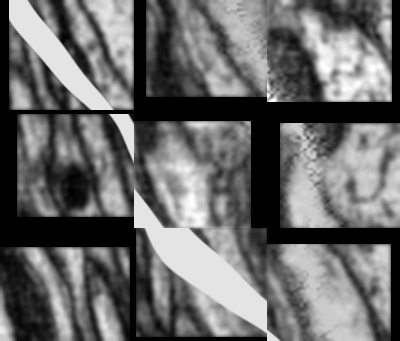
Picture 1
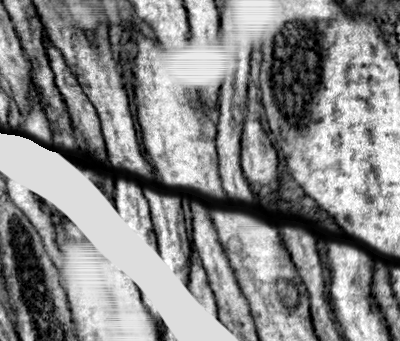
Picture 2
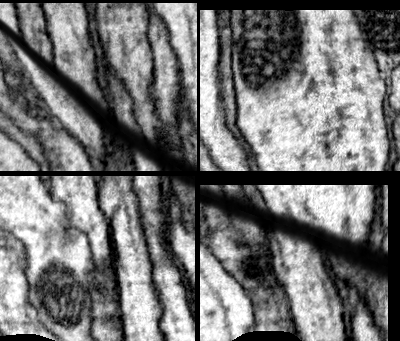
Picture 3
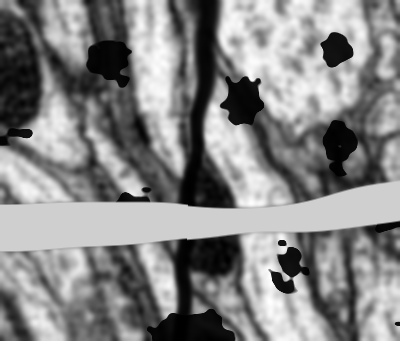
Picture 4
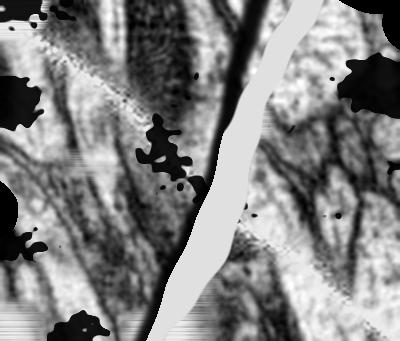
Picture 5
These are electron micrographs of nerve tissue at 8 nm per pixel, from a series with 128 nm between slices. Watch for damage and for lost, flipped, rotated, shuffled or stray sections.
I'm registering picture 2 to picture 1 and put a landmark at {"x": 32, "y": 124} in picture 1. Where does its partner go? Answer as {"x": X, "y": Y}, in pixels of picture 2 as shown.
{"x": 31, "y": 124}

